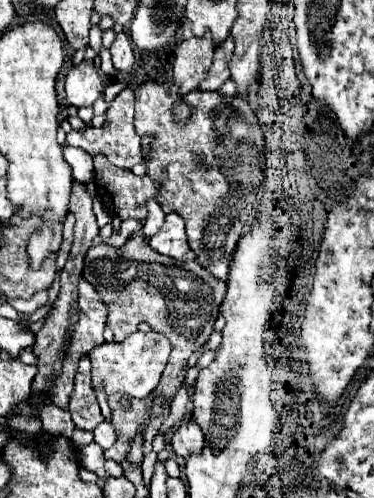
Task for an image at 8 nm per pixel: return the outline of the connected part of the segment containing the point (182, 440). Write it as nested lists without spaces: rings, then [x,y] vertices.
[[[188,422],[188,424],[182,424],[180,428],[176,428],[170,444],[176,454],[188,458],[192,454],[200,454],[204,450],[206,440],[204,440],[202,428],[196,422]]]

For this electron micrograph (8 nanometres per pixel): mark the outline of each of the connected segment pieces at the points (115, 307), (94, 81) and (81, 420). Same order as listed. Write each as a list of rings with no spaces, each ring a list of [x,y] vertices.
[[[130,236],[122,248],[112,248],[108,244],[92,246],[84,260],[84,280],[102,294],[102,300],[108,306],[108,326],[114,332],[116,342],[122,342],[122,338],[136,332],[140,322],[150,324],[154,332],[164,334],[170,340],[172,356],[162,372],[158,390],[170,394],[172,400],[176,388],[184,382],[182,370],[186,370],[188,358],[196,350],[196,342],[198,348],[202,348],[212,334],[220,302],[226,294],[226,284],[196,260],[178,262],[154,252],[142,236]]]
[[[84,60],[82,64],[72,66],[66,76],[64,90],[66,90],[66,100],[70,106],[82,108],[82,106],[94,104],[104,92],[104,84],[96,72],[94,62]]]
[[[82,358],[74,382],[74,394],[70,396],[70,406],[68,406],[72,420],[76,428],[82,430],[94,430],[100,422],[104,422],[104,416],[100,412],[100,406],[96,402],[96,394],[92,390],[92,380],[90,380],[90,360]]]

